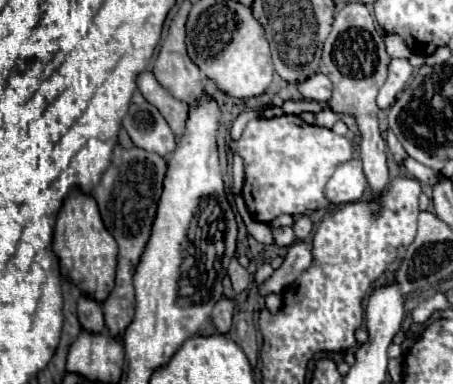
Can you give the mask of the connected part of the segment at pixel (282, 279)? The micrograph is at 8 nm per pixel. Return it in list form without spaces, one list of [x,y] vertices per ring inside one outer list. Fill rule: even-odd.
[[[295,243],[289,247],[289,253],[283,261],[283,265],[265,281],[259,285],[259,295],[265,297],[269,293],[283,293],[283,289],[293,283],[309,265],[311,265],[311,251],[305,243]]]

